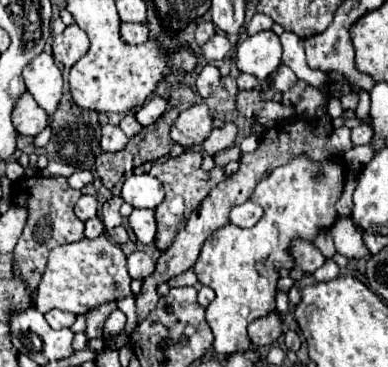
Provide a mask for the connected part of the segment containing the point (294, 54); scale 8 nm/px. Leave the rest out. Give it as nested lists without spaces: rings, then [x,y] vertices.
[[[282,33],[280,37],[282,41],[282,47],[284,47],[284,53],[282,53],[282,63],[288,65],[296,77],[300,81],[306,81],[308,85],[318,85],[318,89],[326,87],[330,77],[322,71],[312,71],[308,65],[306,65],[306,55],[304,55],[304,43],[300,37],[292,35],[292,33]]]

